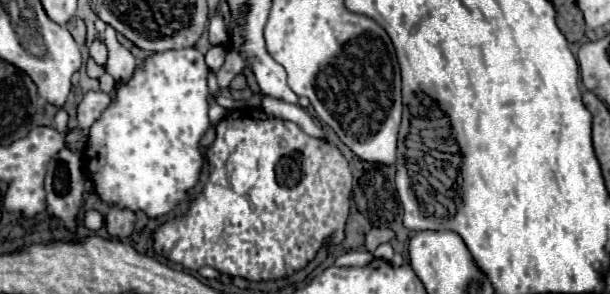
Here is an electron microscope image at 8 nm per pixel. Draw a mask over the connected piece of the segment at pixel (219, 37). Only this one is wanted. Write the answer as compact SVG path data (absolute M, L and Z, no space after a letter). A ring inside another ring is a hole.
M213 16L211 18L211 26L209 26L209 38L211 38L211 44L223 44L225 48L229 46L229 34L225 30L225 22L221 16Z

